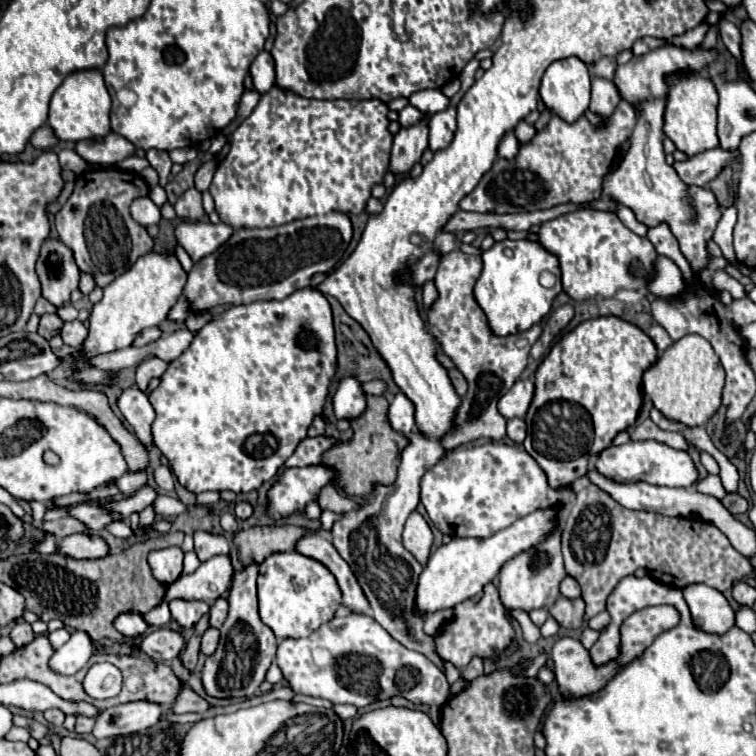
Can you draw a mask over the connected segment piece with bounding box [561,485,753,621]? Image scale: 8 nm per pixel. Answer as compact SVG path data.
M593 485L573 497L561 541L565 569L579 583L581 597L587 605L583 621L603 611L613 587L639 567L669 587L683 589L693 583L705 583L717 591L727 591L735 581L753 571L749 561L737 553L729 539L711 523L625 509Z

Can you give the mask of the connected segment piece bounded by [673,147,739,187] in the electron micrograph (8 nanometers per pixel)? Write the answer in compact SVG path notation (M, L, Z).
M721 147L697 153L685 161L675 161L675 171L677 175L687 183L687 185L701 185L705 187L711 179L717 177L717 173L725 165L733 165L739 159L737 155L729 155L729 151L721 151Z

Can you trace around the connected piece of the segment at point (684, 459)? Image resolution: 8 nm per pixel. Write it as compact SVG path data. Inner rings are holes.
M627 441L625 445L619 445L619 447L607 447L599 453L597 469L605 477L609 477L617 483L647 481L651 485L689 489L689 487L695 487L697 479L699 479L699 471L687 451L673 449L669 445L653 443L653 441Z

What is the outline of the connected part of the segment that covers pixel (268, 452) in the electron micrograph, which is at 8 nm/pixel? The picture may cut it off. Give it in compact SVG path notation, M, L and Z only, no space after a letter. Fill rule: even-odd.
M313 287L297 289L283 301L255 301L247 305L237 305L227 311L223 311L217 319L209 321L201 331L195 333L193 343L169 363L169 369L163 373L159 387L149 395L149 401L157 413L153 421L153 441L159 447L159 451L169 459L173 473L177 475L179 483L191 491L191 493L203 493L203 491L233 491L233 493L249 493L253 489L259 489L263 483L277 477L287 457L291 457L297 449L297 445L307 439L307 429L311 427L313 419L323 413L331 379L337 371L337 347L335 347L335 333L333 333L333 317L329 301L323 293L319 293Z

